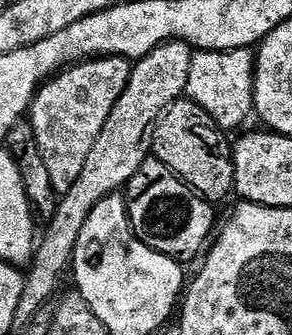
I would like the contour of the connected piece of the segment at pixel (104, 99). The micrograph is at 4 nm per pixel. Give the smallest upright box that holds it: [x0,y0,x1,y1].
[28,57,131,195]

